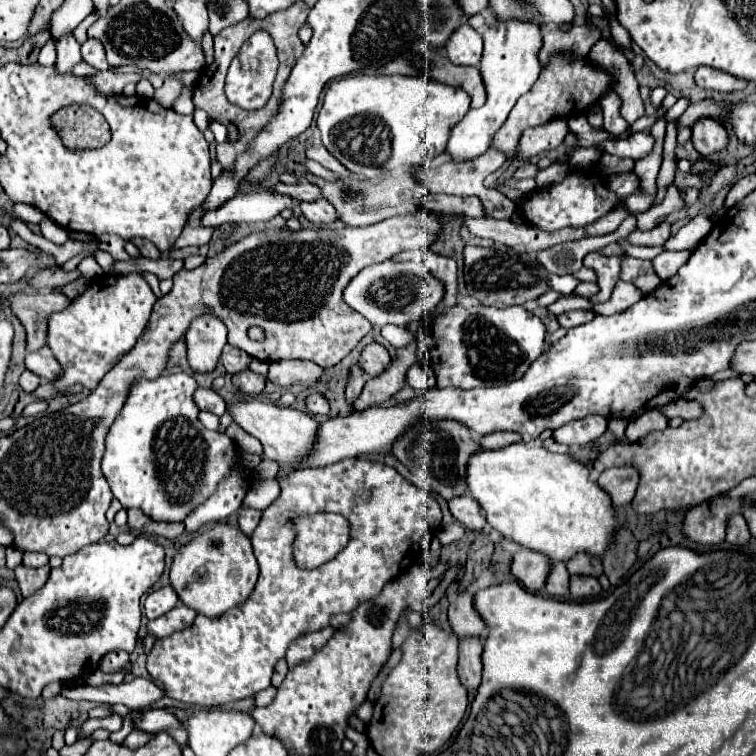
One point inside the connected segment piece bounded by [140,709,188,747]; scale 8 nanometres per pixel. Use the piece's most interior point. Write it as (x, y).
(155, 720)

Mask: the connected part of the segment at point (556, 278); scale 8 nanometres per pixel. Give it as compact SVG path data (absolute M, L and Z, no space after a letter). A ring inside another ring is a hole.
M548 275L548 283L550 283L550 289L558 291L565 295L569 295L574 291L574 287L579 284L580 281L573 275Z

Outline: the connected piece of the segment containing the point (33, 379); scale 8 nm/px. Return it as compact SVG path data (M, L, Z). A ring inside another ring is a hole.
M28 369L20 375L20 387L22 387L26 393L32 393L38 385L40 385L40 377L34 375L34 373L30 373Z

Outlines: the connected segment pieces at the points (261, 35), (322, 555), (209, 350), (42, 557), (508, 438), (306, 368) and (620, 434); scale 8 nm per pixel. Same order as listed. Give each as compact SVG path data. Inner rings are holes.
M256 31L232 61L226 77L226 97L242 109L260 109L272 95L272 83L278 70L277 51L268 31Z
M338 513L298 515L292 519L294 563L302 569L316 569L334 559L348 543L350 523Z
M214 315L192 321L186 333L188 363L196 373L212 373L226 345L226 325Z
M24 553L22 563L31 568L47 565L49 556L44 553Z
M508 431L506 433L490 433L480 439L484 449L494 449L494 451L496 451L496 447L508 447L508 445L514 445L520 441L522 441L522 437L518 433L508 433Z
M300 359L274 361L270 363L270 371L268 371L268 379L280 387L288 387L296 381L312 385L314 381L320 379L320 375L322 375L322 369L318 369L316 363L300 361Z
M610 419L608 421L608 431L612 431L614 439L626 441L626 419Z

